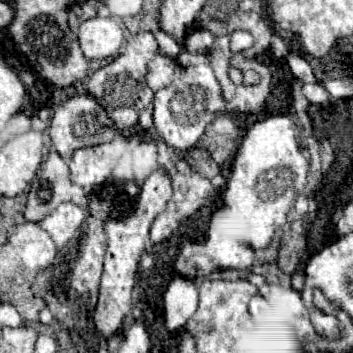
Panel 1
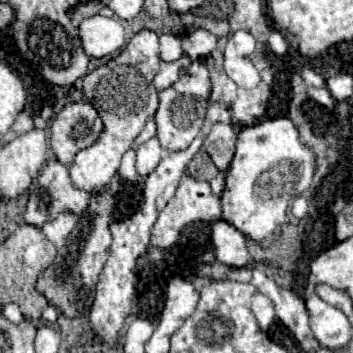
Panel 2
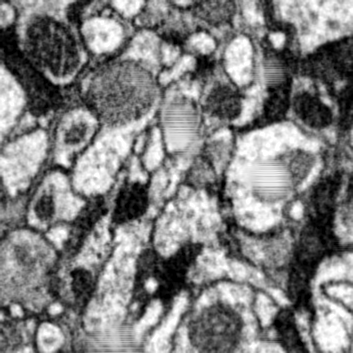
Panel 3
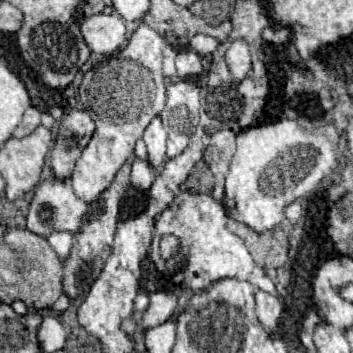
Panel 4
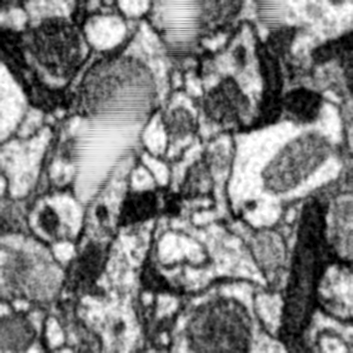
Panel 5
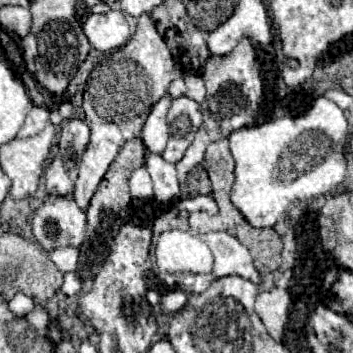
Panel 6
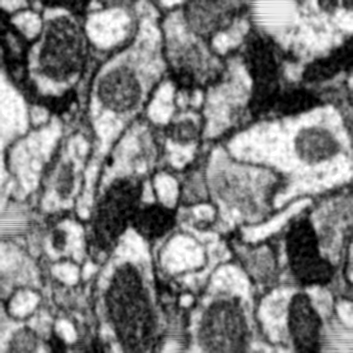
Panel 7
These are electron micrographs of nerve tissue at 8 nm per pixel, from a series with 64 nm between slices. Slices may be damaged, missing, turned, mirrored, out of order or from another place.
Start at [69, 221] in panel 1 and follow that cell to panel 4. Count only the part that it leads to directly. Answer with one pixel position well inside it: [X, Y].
[62, 242]

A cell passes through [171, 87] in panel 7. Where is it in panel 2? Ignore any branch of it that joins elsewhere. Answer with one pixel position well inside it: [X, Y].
[149, 155]

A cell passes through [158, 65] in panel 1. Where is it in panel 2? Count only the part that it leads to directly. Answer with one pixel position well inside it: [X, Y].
[168, 75]

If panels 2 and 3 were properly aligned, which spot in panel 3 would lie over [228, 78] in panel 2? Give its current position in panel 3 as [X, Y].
[228, 78]

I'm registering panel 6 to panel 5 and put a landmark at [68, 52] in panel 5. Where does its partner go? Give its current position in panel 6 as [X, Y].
[68, 52]

